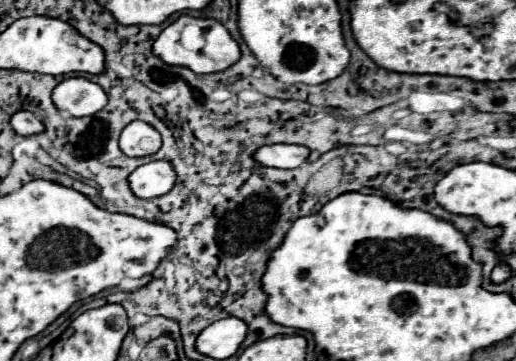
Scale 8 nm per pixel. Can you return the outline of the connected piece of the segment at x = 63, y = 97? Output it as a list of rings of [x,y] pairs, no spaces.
[[[69,78],[53,90],[53,100],[59,110],[71,116],[91,116],[105,108],[107,94],[87,78]]]

